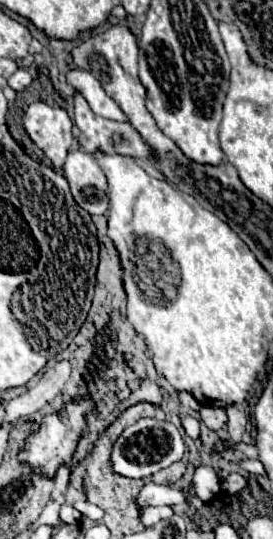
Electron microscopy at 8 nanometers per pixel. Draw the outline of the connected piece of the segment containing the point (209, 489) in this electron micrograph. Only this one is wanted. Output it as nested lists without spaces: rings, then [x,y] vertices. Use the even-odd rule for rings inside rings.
[[[198,466],[194,476],[192,476],[190,486],[194,488],[194,492],[196,492],[196,496],[200,500],[208,502],[212,496],[216,496],[220,492],[220,478],[218,478],[216,468],[212,468],[212,466]]]

